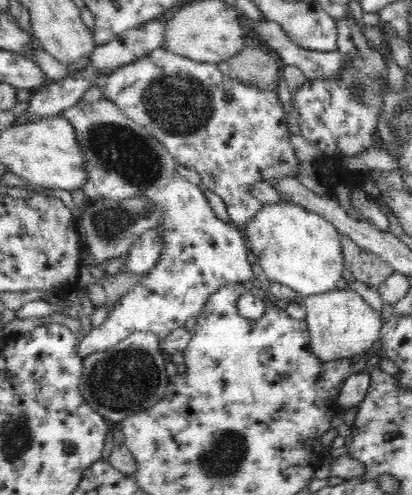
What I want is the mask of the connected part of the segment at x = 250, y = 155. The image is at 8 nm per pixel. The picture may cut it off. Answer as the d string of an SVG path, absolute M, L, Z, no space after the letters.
M158 48L136 62L118 67L108 76L100 76L96 80L96 87L104 93L103 98L112 101L124 116L155 136L178 160L178 164L196 170L203 186L214 191L225 202L230 220L237 228L244 227L264 206L250 193L250 188L256 182L297 178L300 161L290 143L291 132L278 93L261 91L237 82L217 64L200 63Z

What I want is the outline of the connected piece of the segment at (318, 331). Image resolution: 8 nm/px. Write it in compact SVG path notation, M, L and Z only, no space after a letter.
M352 288L334 289L322 294L313 294L301 300L301 306L306 310L306 325L308 325L309 347L322 361L352 359L356 354L371 351L372 344L379 339L384 324L380 312L372 310L363 296Z

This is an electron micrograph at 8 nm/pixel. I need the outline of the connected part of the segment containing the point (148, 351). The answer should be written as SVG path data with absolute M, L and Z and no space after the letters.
M132 332L115 347L83 358L79 391L92 410L104 419L120 424L127 416L152 407L166 396L170 379L166 373L167 359L158 335Z

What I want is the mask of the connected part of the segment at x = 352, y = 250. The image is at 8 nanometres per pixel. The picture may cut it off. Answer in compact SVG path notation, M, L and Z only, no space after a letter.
M342 234L343 270L349 270L355 280L379 287L393 272L393 268L373 252L358 246L348 235Z

